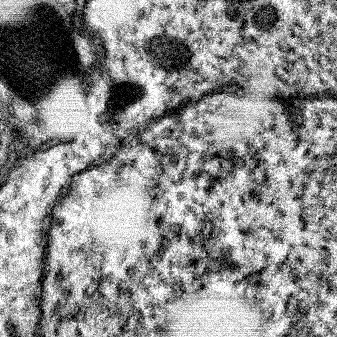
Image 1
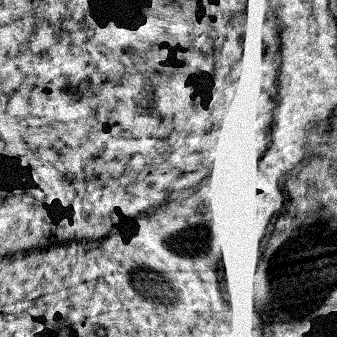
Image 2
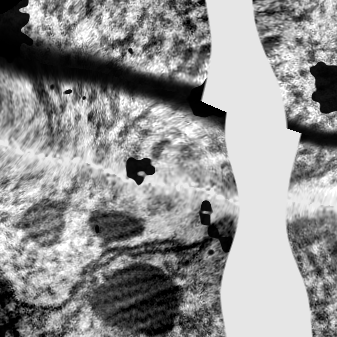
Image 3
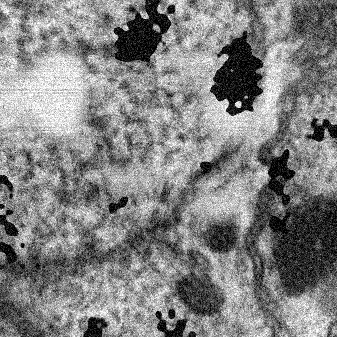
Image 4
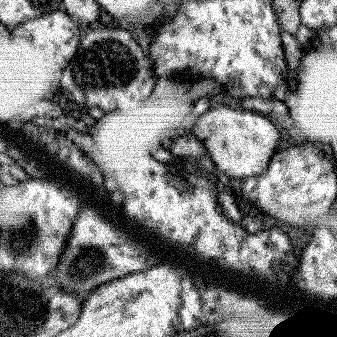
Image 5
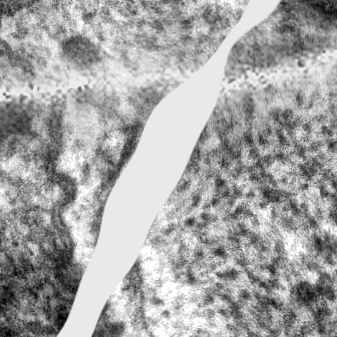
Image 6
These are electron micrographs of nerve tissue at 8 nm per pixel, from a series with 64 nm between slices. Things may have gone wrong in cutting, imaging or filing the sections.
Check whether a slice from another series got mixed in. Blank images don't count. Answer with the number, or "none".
5

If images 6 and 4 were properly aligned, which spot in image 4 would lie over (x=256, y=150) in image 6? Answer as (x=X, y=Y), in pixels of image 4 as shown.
(x=104, y=181)

